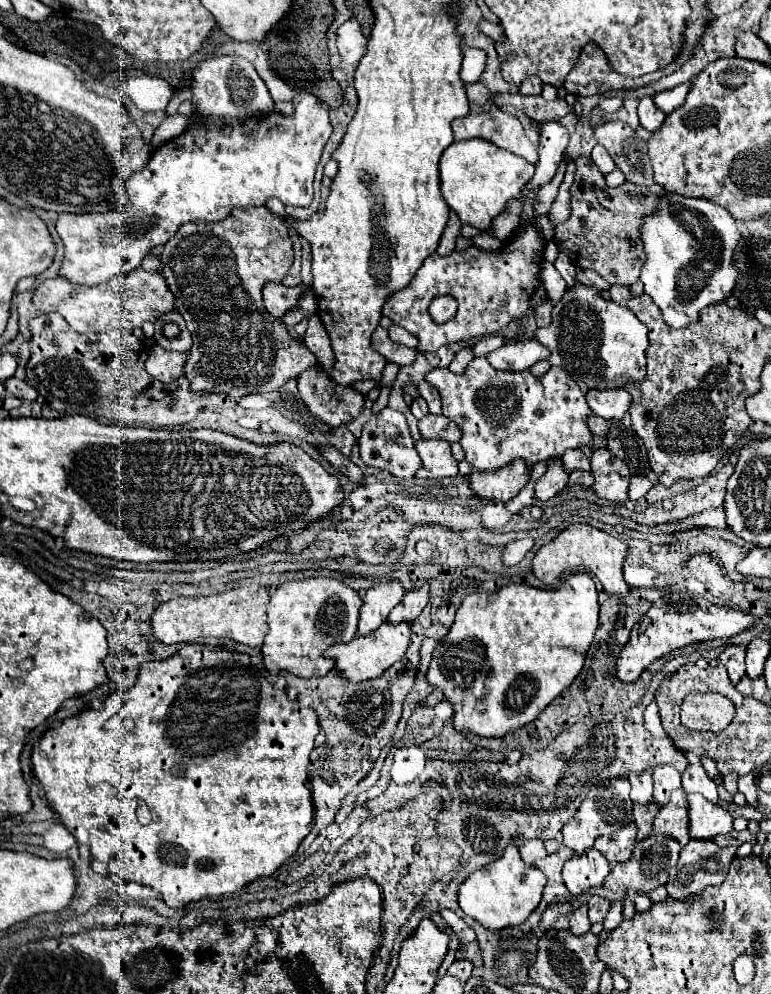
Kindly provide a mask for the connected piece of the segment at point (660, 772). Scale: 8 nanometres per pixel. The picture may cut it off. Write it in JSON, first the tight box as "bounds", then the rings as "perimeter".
{"bounds":[652,766,680,806],"perimeter":[[[656,766],[652,772],[654,778],[654,802],[664,806],[670,798],[670,792],[680,788],[680,774],[672,766]]]}

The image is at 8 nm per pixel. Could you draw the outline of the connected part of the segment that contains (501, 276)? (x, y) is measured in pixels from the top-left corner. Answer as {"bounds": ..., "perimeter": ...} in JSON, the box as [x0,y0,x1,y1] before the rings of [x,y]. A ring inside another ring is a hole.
{"bounds":[384,226,544,352],"perimeter":[[[534,226],[518,228],[512,240],[506,244],[504,252],[492,256],[476,246],[466,248],[464,252],[454,252],[450,264],[450,256],[432,254],[424,260],[420,270],[408,288],[396,292],[384,304],[384,316],[388,316],[394,324],[410,330],[418,336],[420,352],[436,352],[440,346],[480,338],[486,334],[496,334],[512,320],[522,318],[528,308],[528,300],[532,292],[540,284],[540,254],[544,250],[544,238]],[[438,294],[452,294],[458,300],[456,318],[432,328],[432,318],[428,314],[428,304]]]}

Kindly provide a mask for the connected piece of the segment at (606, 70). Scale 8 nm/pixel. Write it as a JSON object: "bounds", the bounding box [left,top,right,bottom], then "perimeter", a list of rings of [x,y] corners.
{"bounds":[564,44,618,96],"perimeter":[[[588,44],[582,50],[582,54],[580,54],[578,62],[574,64],[574,68],[570,70],[570,74],[566,76],[564,88],[576,96],[604,94],[604,92],[612,90],[612,78],[618,88],[616,74],[610,70],[610,64],[604,56],[606,54],[596,44]]]}

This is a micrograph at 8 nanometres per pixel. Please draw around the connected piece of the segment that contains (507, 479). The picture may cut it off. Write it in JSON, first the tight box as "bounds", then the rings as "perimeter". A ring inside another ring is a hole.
{"bounds":[470,460,530,502],"perimeter":[[[514,460],[494,472],[474,470],[470,476],[470,488],[478,498],[508,502],[514,498],[530,478],[530,468],[522,460]]]}

